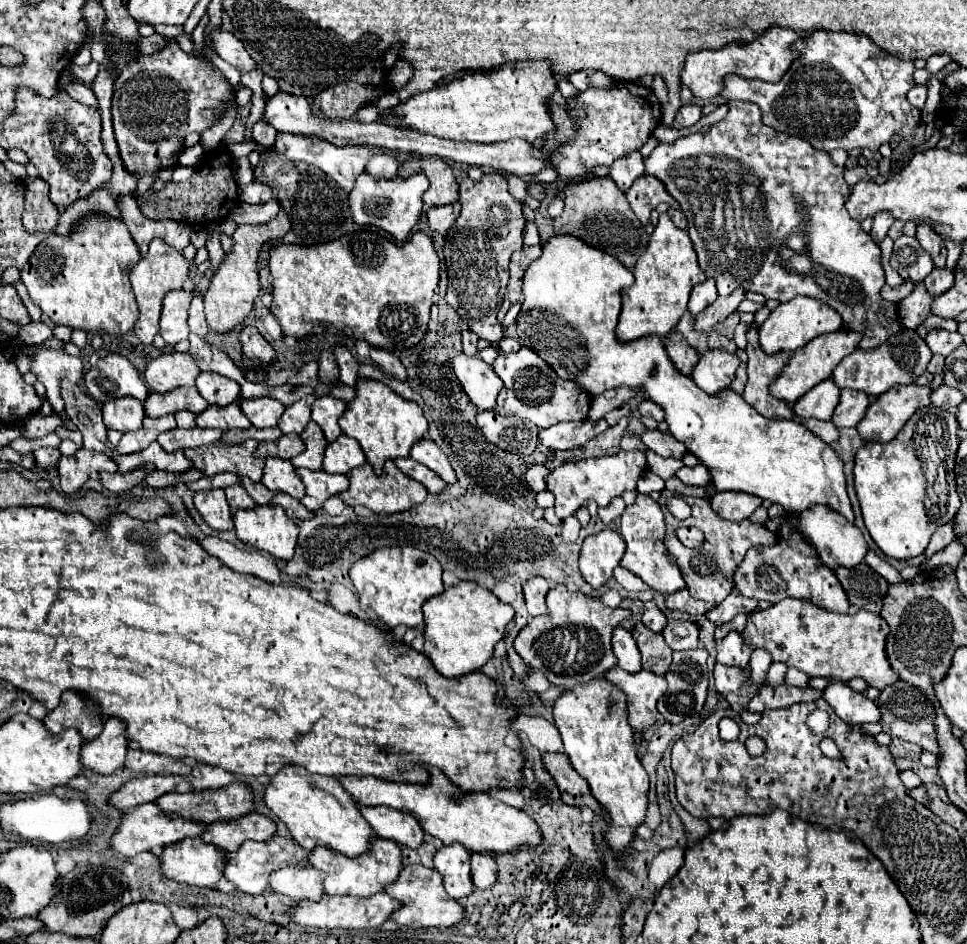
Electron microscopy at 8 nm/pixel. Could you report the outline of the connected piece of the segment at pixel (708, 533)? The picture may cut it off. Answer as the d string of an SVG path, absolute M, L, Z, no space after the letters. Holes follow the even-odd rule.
M686 497L686 501L692 507L692 517L688 517L684 521L674 519L666 511L666 507L662 507L664 521L666 521L666 537L664 537L666 549L676 559L690 595L696 597L696 599L702 599L702 601L720 603L722 599L726 599L732 593L734 583L732 583L730 577L732 577L734 569L740 565L740 561L744 559L746 551L750 547L754 547L754 545L772 545L776 541L776 533L770 533L760 523L754 525L750 519L734 523L734 521L724 521L722 517L716 517L716 513L712 511L708 499ZM678 527L696 527L696 529L700 529L704 533L704 543L700 545L700 549L688 549L688 547L684 547L680 543L680 539L676 537L676 529Z

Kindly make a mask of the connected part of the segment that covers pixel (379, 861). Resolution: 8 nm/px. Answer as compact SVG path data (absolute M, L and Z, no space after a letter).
M372 837L372 849L364 853L364 857L340 857L340 853L332 853L332 849L316 847L312 851L312 857L308 859L310 865L326 873L324 879L324 893L326 895L354 895L354 897L370 897L390 881L398 877L398 871L402 869L402 853L400 847L394 841Z

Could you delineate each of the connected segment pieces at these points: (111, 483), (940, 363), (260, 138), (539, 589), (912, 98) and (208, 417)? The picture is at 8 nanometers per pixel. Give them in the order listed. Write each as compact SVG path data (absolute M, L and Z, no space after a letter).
M138 467L138 469L128 471L128 473L100 473L100 481L102 481L102 485L108 491L122 493L122 491L132 489L140 481L144 481L146 475L148 475L148 469L146 467Z
M932 355L930 363L928 363L928 371L934 375L934 381L930 387L938 387L942 383L942 367L944 367L944 357Z
M258 121L254 125L254 135L252 137L254 137L254 143L272 147L274 145L274 137L276 137L276 129L272 125L268 125L266 121Z
M532 577L524 583L524 597L526 597L526 607L532 617L548 613L546 609L546 593L550 585L544 577Z
M914 85L908 93L908 101L914 105L914 107L924 107L924 101L928 97L928 87L926 85Z
M232 403L226 407L210 405L204 413L196 415L196 425L228 431L228 429L248 429L252 423L244 417L240 407L236 403Z

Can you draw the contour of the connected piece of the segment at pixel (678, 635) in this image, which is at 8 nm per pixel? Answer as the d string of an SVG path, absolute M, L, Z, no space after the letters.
M668 621L664 627L664 639L674 651L682 649L696 649L700 647L698 643L698 627L688 621Z

